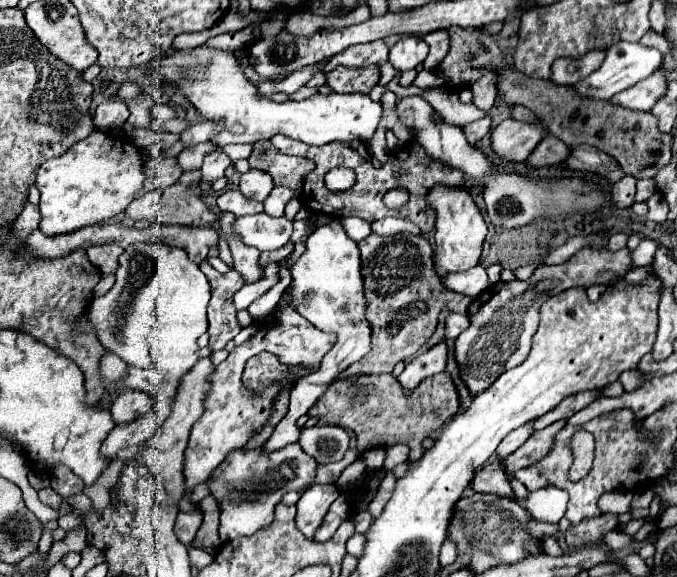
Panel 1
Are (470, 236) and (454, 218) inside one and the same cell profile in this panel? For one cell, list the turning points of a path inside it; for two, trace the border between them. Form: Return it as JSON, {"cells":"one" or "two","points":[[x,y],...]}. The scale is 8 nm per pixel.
{"cells":"one","points":[[463,226]]}

